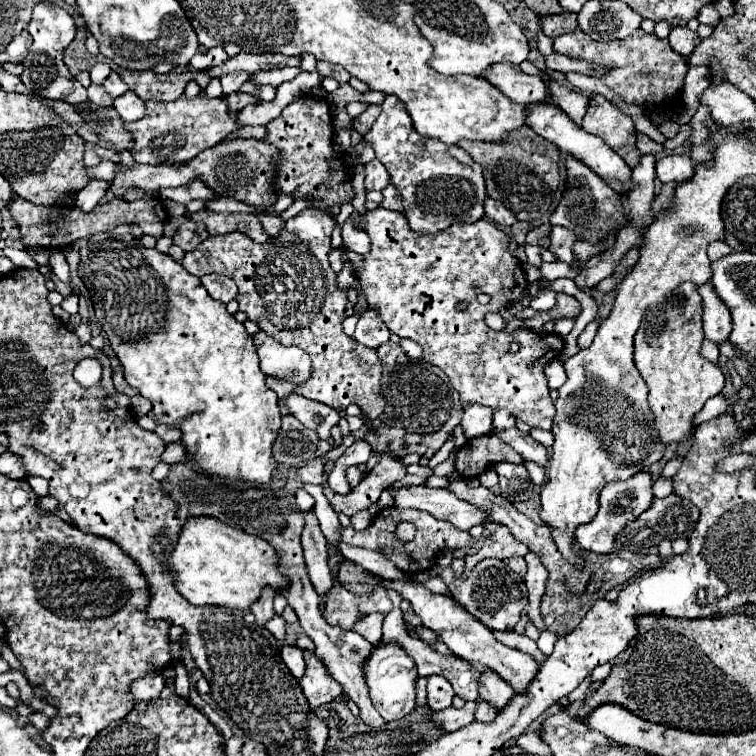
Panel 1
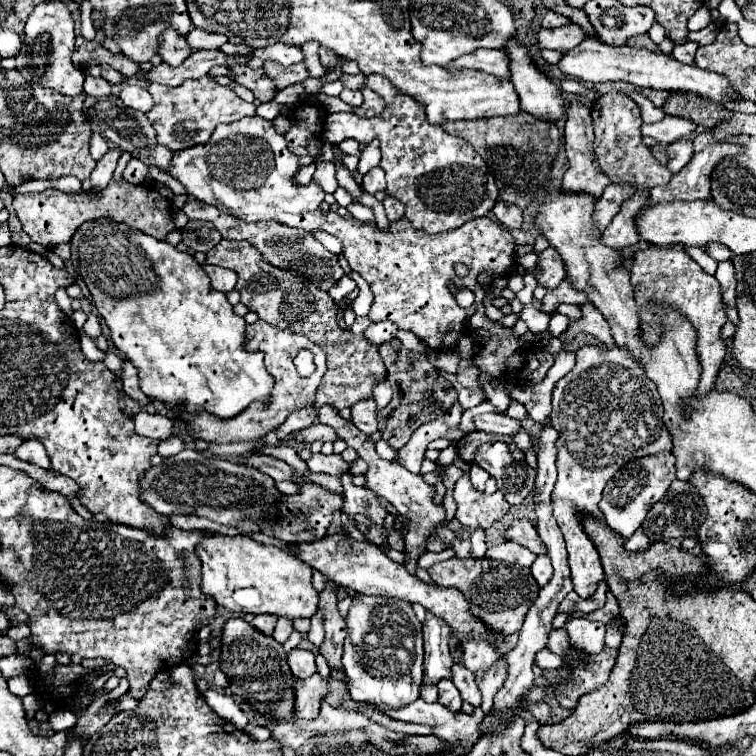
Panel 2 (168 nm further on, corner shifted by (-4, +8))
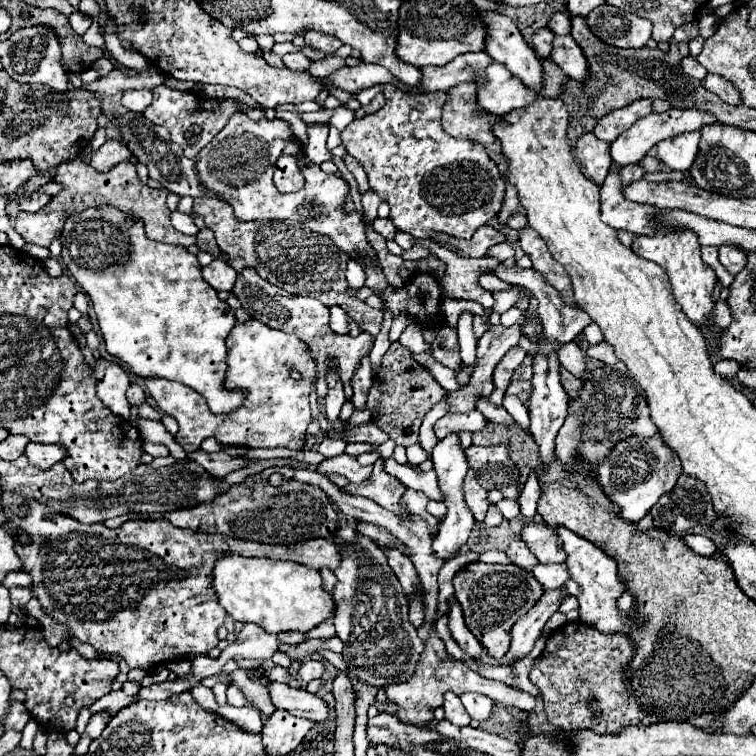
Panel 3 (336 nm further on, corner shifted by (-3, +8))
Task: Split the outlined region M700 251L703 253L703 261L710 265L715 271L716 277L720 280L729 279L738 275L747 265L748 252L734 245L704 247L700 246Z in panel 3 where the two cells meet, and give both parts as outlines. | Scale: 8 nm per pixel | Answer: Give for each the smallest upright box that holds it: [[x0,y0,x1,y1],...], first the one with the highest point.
[[717,245,748,278],[700,246,729,280]]

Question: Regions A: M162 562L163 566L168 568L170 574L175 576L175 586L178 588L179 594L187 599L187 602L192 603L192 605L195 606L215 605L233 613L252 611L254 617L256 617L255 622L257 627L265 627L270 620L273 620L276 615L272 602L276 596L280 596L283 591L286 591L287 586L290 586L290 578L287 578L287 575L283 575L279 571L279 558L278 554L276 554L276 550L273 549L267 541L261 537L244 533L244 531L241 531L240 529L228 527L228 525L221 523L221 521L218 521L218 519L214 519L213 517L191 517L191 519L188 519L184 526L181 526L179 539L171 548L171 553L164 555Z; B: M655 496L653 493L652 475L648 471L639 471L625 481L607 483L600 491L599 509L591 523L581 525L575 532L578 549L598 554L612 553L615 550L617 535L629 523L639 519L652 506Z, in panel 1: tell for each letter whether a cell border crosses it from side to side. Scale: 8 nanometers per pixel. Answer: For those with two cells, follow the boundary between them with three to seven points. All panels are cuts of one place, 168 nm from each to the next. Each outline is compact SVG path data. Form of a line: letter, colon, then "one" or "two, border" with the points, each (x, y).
A: two, border (277, 595), (269, 586), (266, 586), (249, 610)
B: one

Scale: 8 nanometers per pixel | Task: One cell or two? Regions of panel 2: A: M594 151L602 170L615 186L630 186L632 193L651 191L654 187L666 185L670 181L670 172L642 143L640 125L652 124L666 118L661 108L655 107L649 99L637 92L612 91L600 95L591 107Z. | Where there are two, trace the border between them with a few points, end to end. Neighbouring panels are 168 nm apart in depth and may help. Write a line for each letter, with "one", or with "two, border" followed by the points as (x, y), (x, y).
A: two, border (624, 94), (639, 107), (643, 123)

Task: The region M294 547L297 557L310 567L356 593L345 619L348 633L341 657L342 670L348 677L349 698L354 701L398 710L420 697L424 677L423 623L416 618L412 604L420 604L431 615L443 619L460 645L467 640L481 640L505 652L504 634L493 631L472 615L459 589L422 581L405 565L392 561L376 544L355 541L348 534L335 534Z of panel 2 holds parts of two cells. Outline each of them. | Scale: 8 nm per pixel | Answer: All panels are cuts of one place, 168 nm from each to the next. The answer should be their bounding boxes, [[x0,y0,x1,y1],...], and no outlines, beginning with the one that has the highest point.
[[294,534,505,652],[341,594,424,710]]

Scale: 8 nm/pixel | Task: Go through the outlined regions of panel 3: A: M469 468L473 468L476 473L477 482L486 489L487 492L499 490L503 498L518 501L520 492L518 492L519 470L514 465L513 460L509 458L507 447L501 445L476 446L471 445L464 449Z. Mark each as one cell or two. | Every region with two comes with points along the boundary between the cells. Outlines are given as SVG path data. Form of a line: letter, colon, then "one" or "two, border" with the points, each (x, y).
A: one

